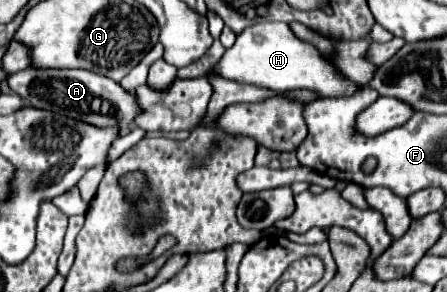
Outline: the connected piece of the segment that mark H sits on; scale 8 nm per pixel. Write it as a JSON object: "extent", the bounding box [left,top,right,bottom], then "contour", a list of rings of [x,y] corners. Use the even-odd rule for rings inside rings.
{"extent":[210,23,358,97],"contour":[[[286,23],[250,25],[236,37],[236,43],[230,49],[226,49],[222,59],[210,71],[224,73],[224,77],[240,83],[266,85],[268,89],[276,91],[312,89],[318,91],[322,97],[344,97],[358,89],[358,85],[352,85],[348,79],[334,73],[332,63],[326,61],[314,45],[294,37]]]}

